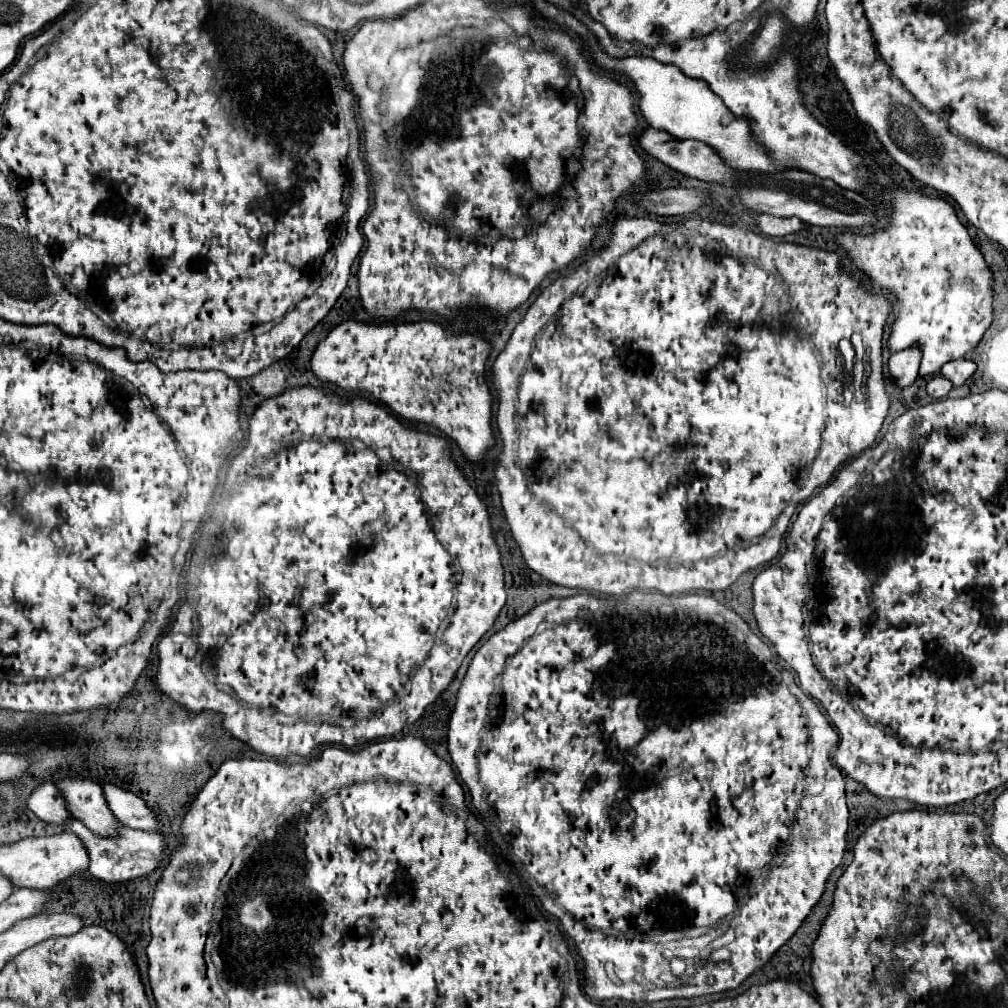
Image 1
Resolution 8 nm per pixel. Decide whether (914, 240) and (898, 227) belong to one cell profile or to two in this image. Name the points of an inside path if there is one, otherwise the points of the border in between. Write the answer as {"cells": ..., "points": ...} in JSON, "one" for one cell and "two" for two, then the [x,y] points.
{"cells":"one","points":[[913,241]]}

